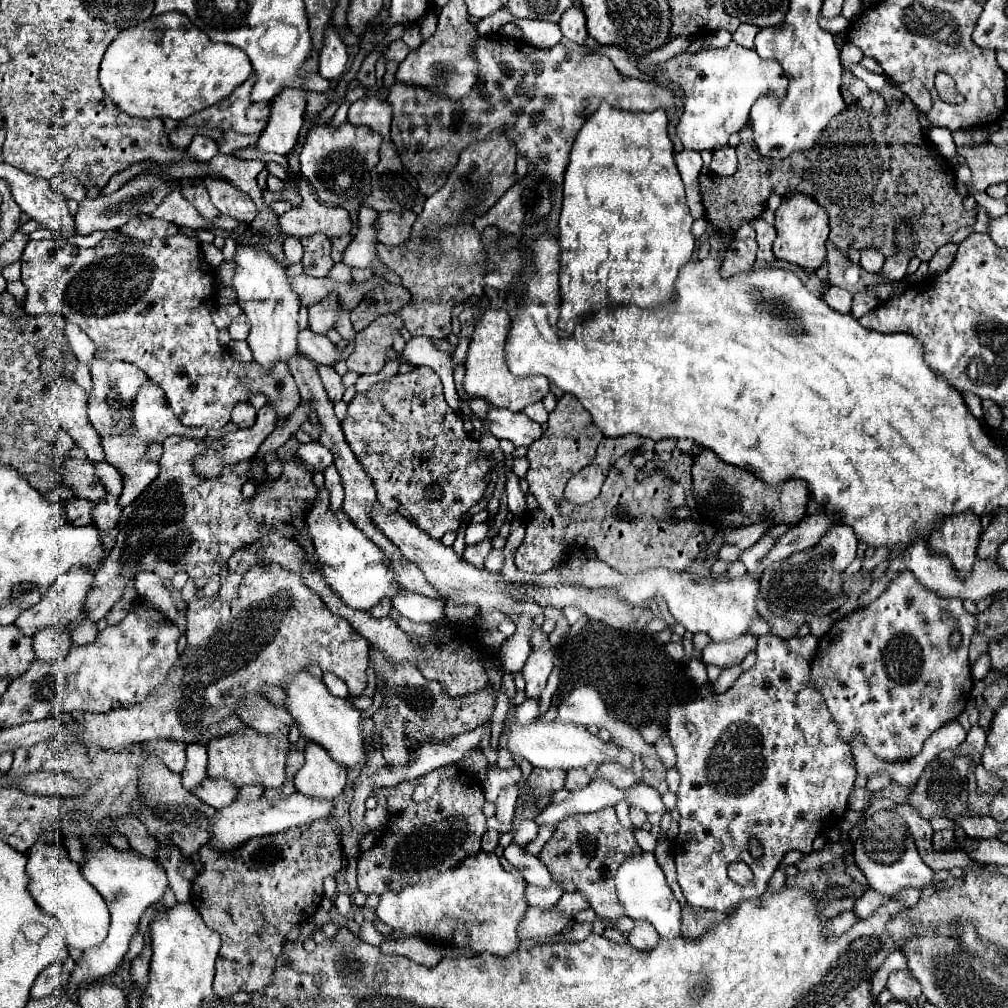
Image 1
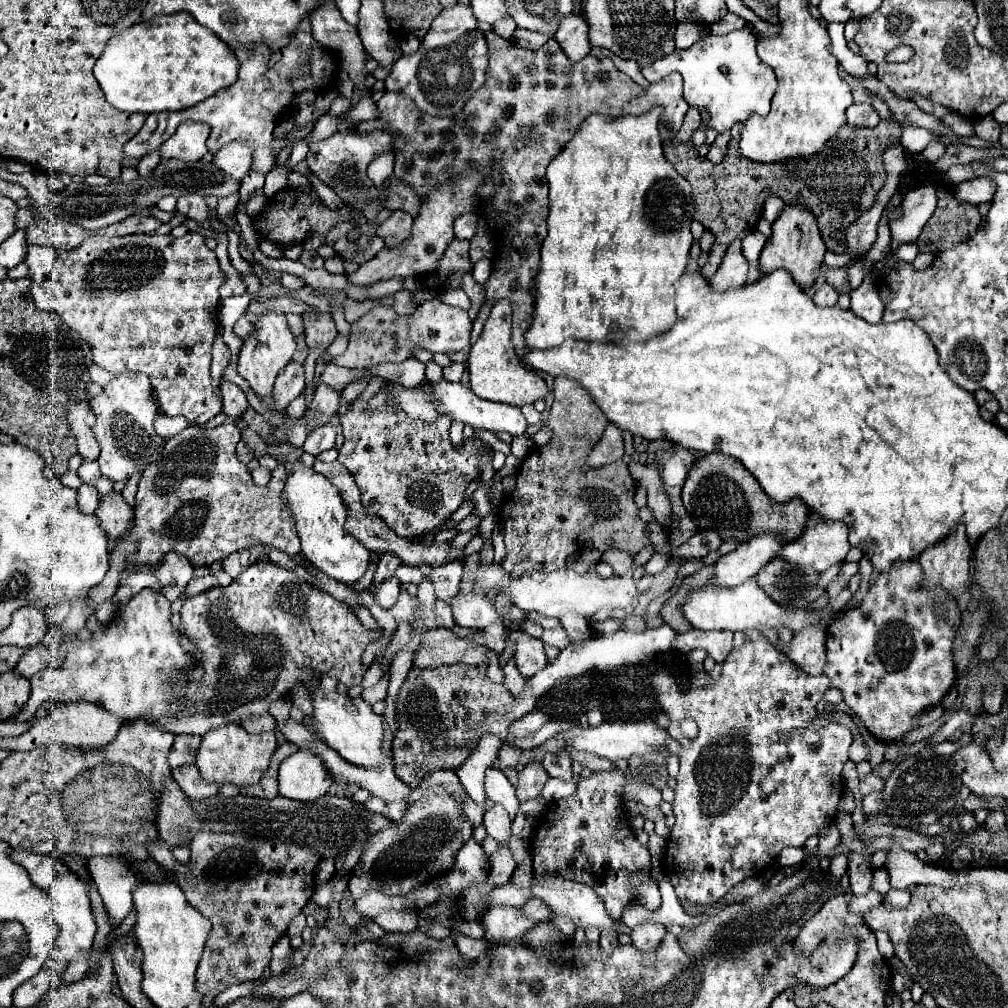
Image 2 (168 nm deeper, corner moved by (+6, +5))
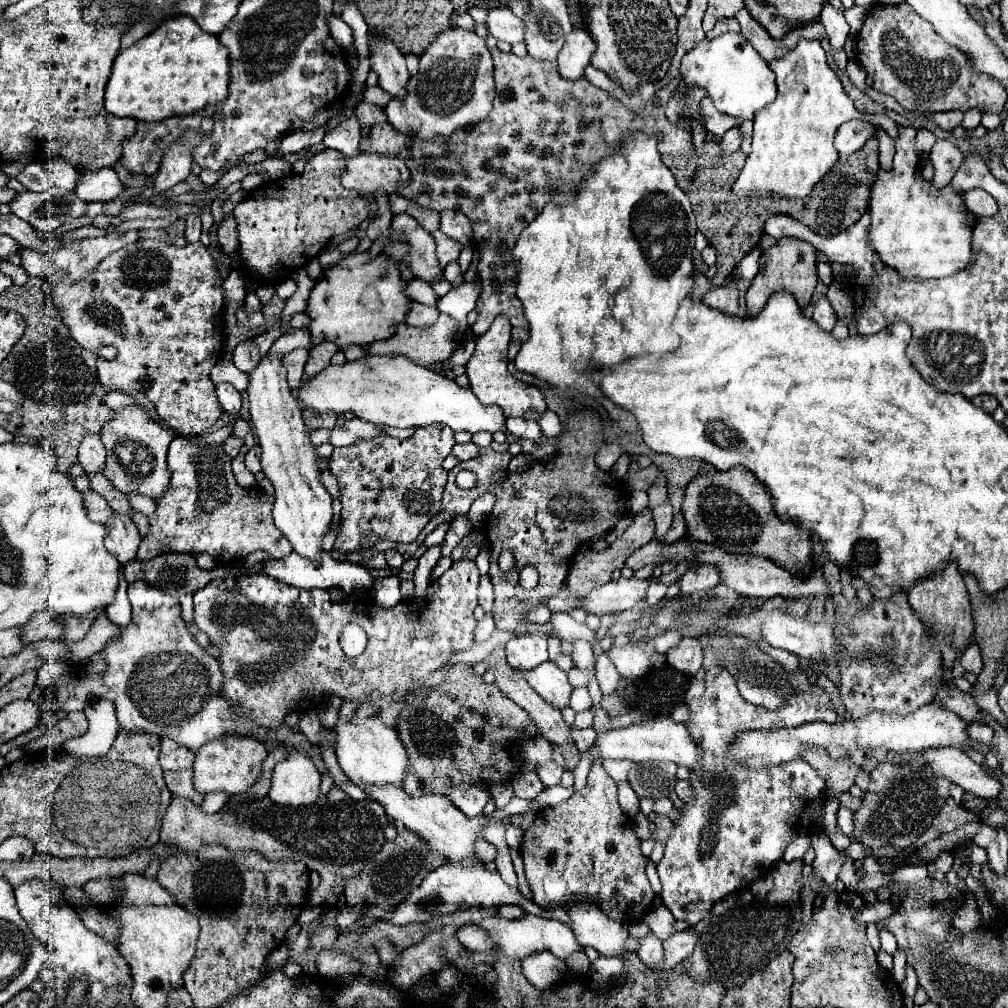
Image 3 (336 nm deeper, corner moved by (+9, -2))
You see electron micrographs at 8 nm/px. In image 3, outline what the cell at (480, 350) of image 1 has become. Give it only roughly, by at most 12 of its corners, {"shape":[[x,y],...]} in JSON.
{"shape":[[497,317],[469,359],[477,399],[505,417],[537,419],[537,387],[507,371],[511,323]]}

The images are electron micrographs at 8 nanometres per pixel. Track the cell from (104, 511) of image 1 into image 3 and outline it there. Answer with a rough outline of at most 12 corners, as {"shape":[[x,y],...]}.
{"shape":[[129,515],[105,523],[105,547],[121,565],[135,559],[141,535]]}

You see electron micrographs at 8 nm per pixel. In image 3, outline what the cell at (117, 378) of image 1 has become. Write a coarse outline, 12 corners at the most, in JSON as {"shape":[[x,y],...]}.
{"shape":[[137,403],[101,429],[103,475],[159,499],[173,433]]}

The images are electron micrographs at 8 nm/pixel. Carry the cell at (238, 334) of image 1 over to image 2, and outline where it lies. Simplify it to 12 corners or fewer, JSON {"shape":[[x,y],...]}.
{"shape":[[244,314],[234,324],[234,334],[246,340],[256,332],[258,316]]}

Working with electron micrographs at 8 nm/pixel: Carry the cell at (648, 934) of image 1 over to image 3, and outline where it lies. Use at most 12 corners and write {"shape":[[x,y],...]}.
{"shape":[[649,933],[639,941],[637,957],[647,967],[663,961],[661,941]]}

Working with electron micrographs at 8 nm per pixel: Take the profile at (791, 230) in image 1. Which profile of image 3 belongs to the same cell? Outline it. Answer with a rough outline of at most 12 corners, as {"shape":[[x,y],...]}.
{"shape":[[785,237],[763,251],[747,291],[747,315],[769,295],[793,293],[799,307],[811,301],[817,249]]}

